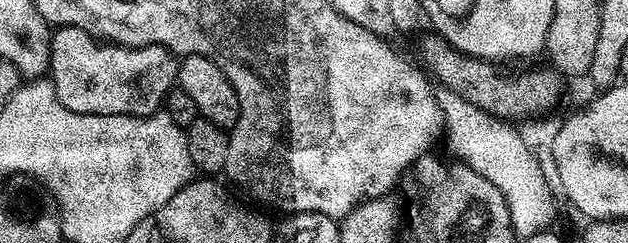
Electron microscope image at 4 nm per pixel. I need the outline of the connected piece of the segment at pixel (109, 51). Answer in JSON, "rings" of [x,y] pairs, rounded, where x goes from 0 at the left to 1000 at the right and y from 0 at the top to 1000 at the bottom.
{"rings":[[[115,103],[89,115],[81,144],[81,280],[78,329],[97,428],[113,457],[142,473],[193,473],[231,481],[261,428],[266,379],[282,333],[282,235],[255,185],[207,198],[166,177]]]}

